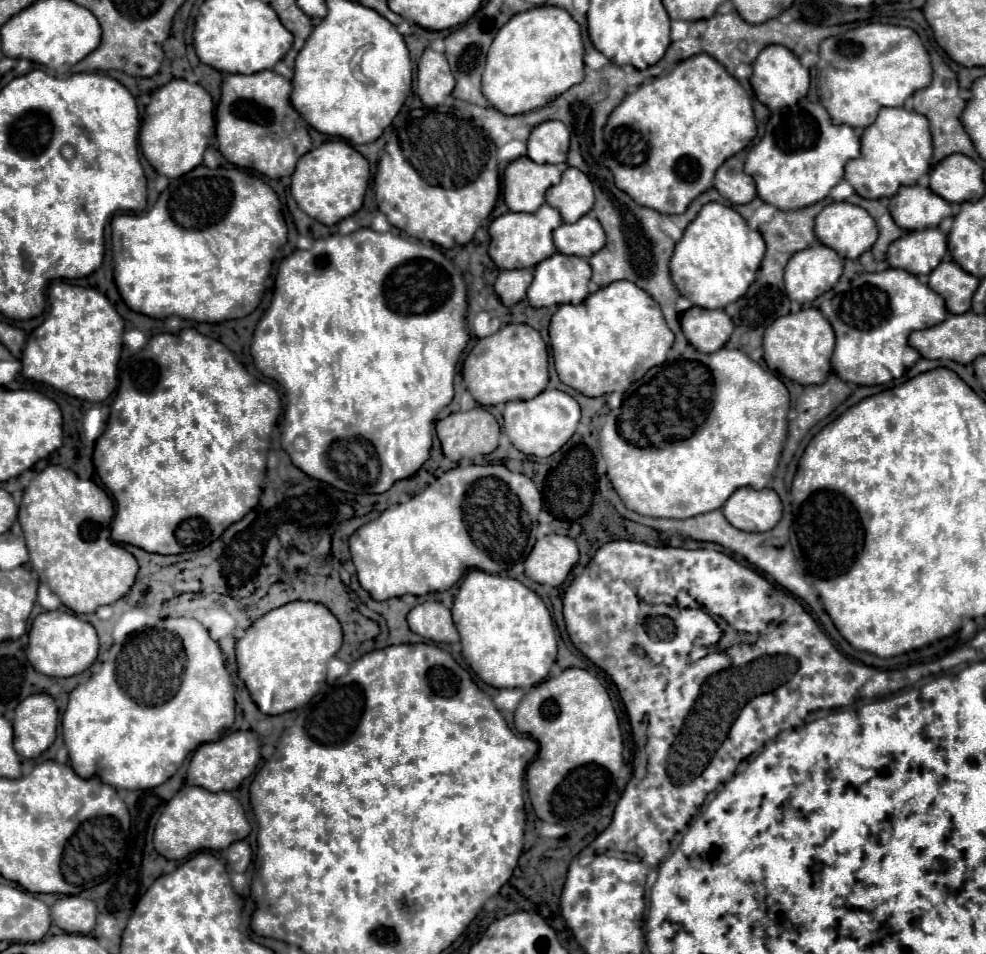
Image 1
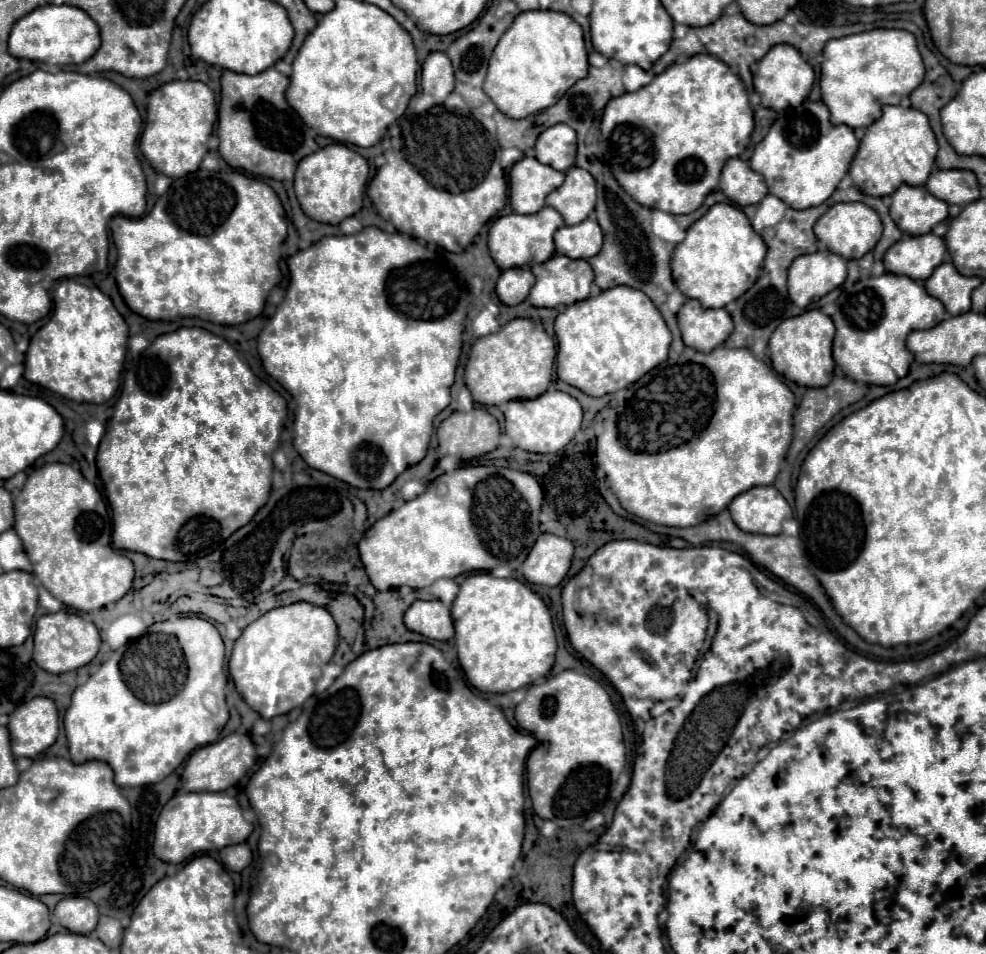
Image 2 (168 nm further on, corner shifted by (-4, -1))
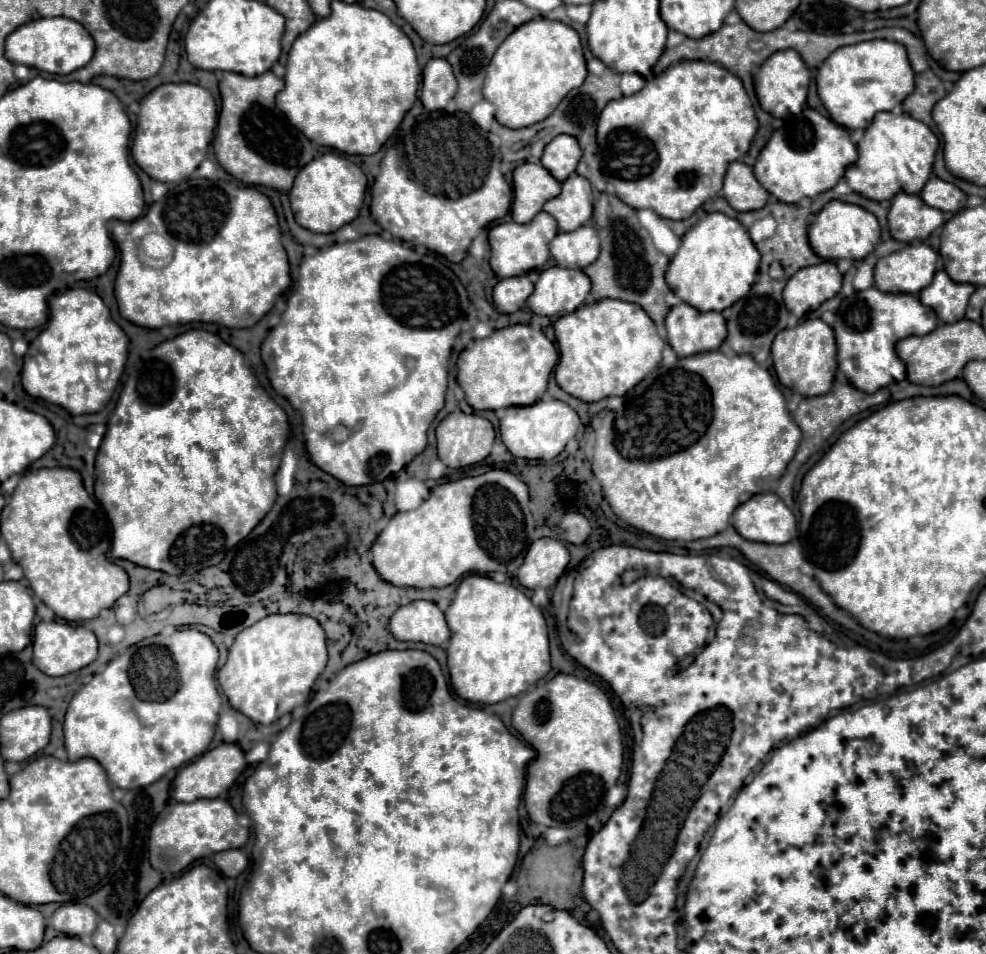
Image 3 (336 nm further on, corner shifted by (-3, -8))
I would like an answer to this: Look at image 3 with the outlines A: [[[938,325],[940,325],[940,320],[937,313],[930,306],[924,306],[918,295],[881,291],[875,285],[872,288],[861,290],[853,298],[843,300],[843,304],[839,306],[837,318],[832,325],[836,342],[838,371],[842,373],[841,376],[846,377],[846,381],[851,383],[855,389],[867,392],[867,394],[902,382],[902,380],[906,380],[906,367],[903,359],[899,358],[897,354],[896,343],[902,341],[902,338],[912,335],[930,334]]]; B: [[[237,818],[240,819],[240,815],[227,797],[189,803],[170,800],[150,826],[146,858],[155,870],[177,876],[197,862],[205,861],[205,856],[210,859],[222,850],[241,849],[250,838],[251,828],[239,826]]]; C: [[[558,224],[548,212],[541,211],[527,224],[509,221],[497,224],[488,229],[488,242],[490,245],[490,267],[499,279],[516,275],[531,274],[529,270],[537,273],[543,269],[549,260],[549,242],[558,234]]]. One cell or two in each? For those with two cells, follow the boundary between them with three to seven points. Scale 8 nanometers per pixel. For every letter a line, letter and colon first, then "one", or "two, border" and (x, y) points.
A: one
B: one
C: one

